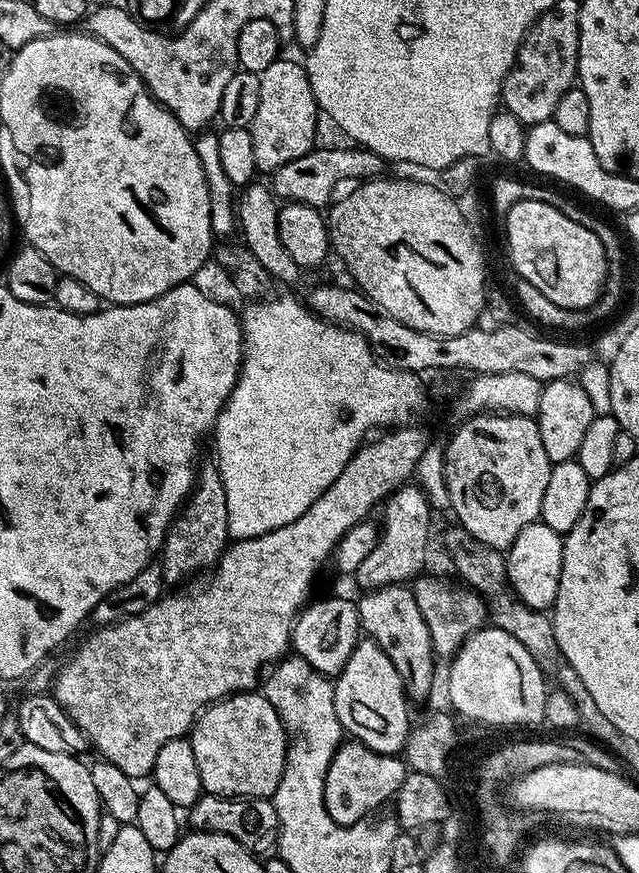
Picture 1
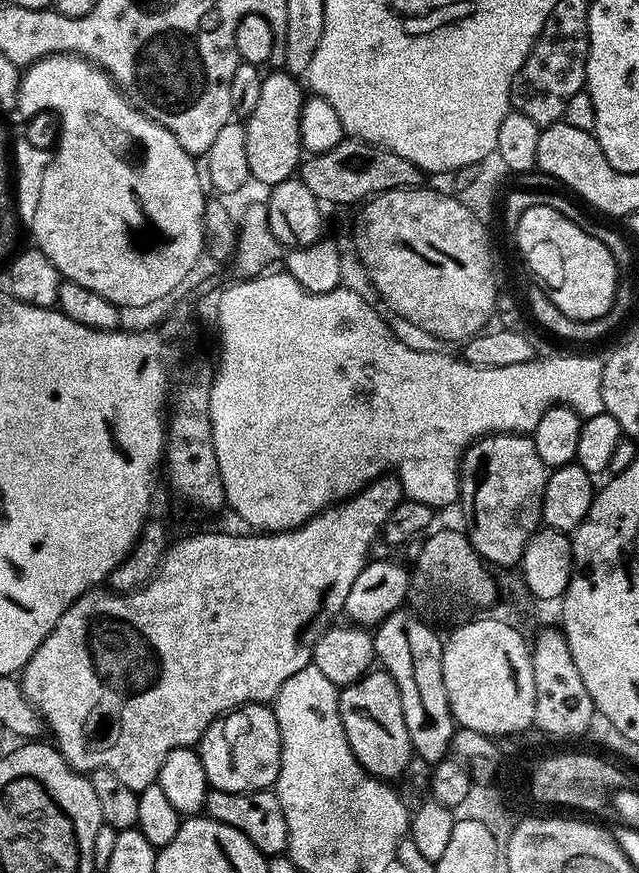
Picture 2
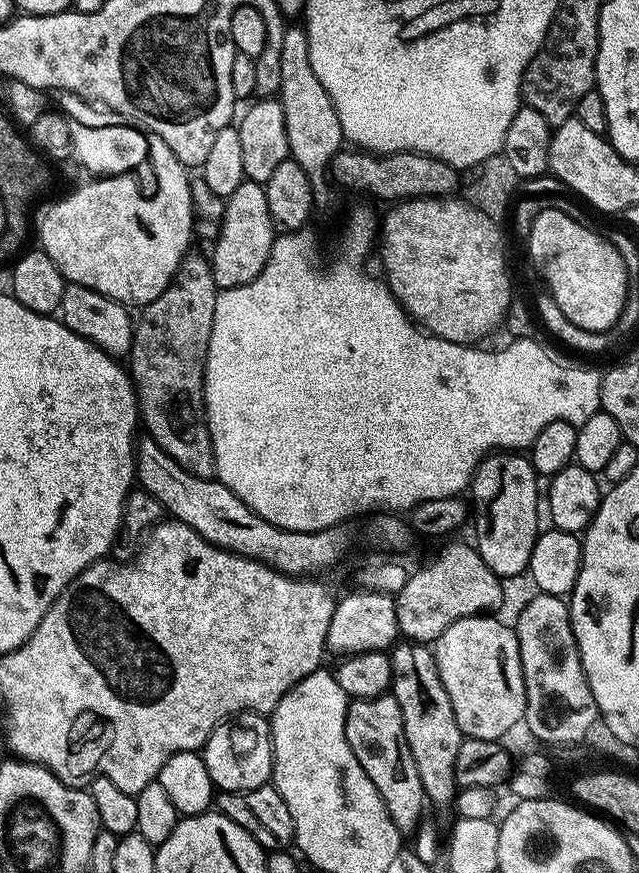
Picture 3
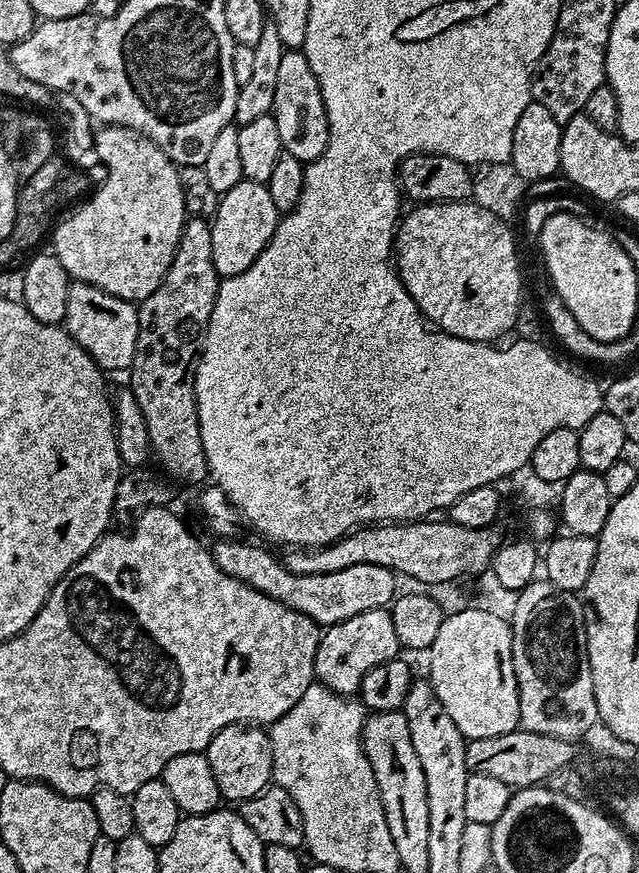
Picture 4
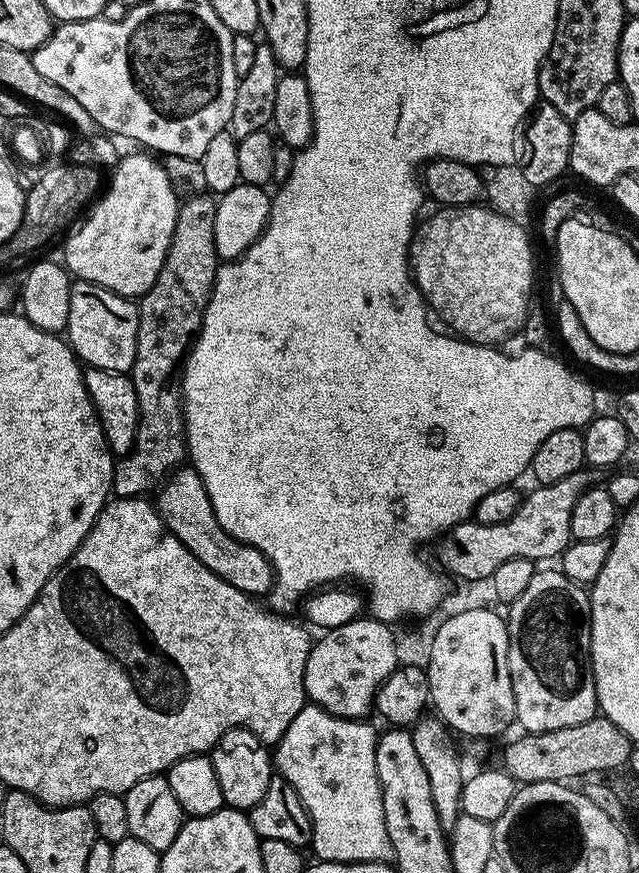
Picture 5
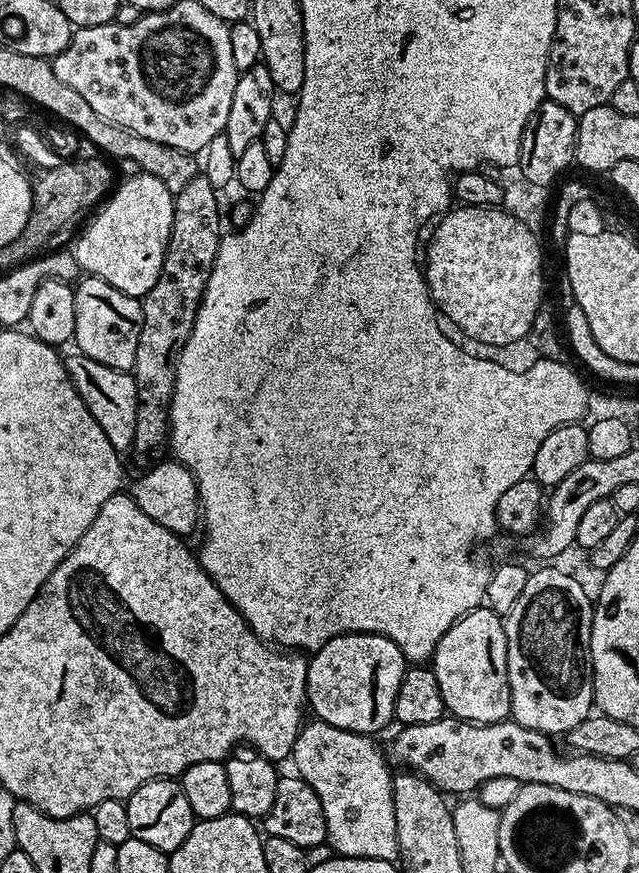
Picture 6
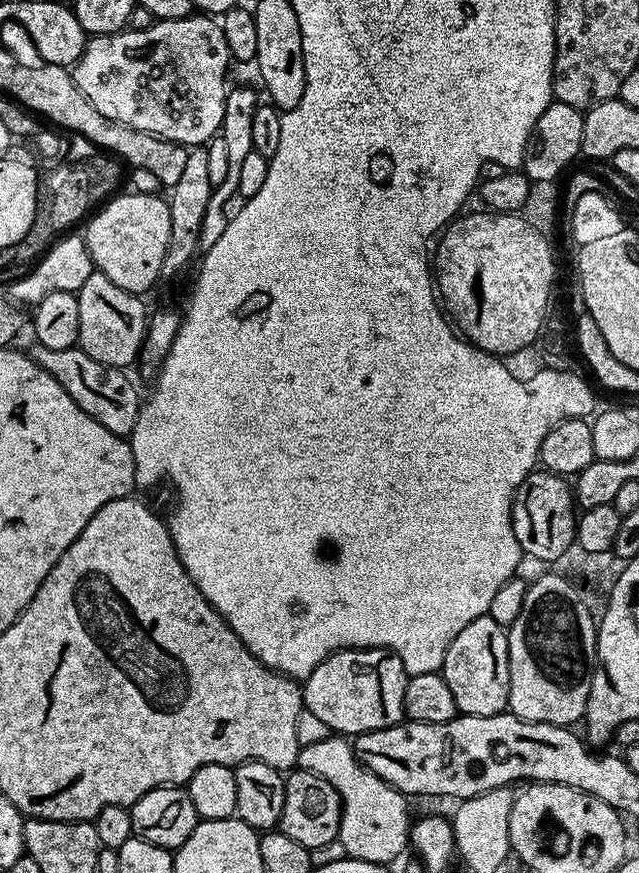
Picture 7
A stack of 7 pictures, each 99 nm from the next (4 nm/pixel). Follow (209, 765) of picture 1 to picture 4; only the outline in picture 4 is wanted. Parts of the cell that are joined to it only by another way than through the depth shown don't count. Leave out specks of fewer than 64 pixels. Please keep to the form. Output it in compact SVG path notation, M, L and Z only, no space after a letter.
M231 724L209 742L206 755L210 762L210 770L214 770L214 782L218 782L218 790L225 801L239 802L254 798L262 789L267 788L272 780L272 738L263 727L247 724Z

